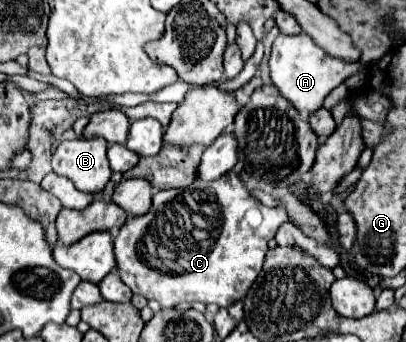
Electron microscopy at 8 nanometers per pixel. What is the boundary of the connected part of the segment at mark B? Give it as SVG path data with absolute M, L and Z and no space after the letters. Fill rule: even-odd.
M101 137L59 143L51 165L53 173L71 179L73 185L85 193L101 191L111 177L107 143Z

